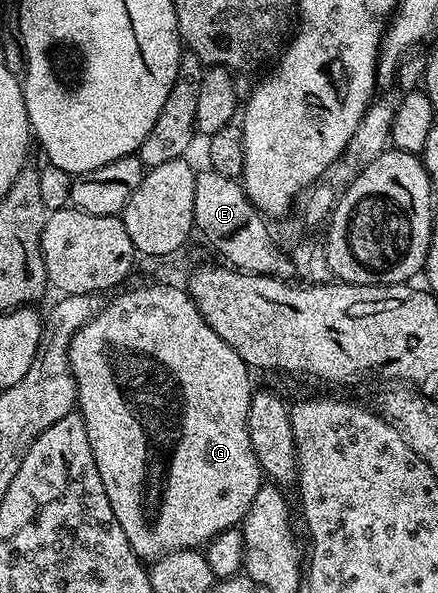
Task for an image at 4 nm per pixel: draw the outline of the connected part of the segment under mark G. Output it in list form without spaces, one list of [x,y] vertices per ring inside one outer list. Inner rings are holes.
[[[155,283],[152,287],[135,287],[132,291],[122,291],[114,296],[116,299],[112,303],[104,302],[99,312],[75,334],[69,345],[69,365],[75,378],[77,411],[87,426],[93,461],[97,461],[101,485],[105,485],[105,497],[109,497],[113,513],[117,513],[117,521],[121,521],[121,529],[125,529],[125,537],[129,537],[133,553],[139,556],[140,560],[154,561],[174,551],[202,548],[222,531],[239,527],[247,516],[253,497],[257,497],[259,488],[264,486],[265,476],[259,470],[259,462],[249,441],[247,418],[253,386],[251,387],[252,372],[246,361],[228,343],[221,341],[221,337],[217,337],[213,329],[209,329],[205,317],[201,317],[197,305],[184,288],[182,291],[181,288],[170,287],[167,283]]]

